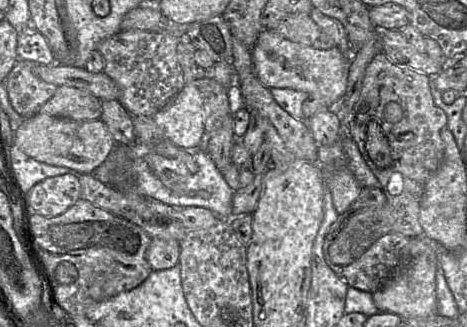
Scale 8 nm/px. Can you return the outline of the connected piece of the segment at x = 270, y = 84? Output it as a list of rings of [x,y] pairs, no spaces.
[[[263,29],[250,52],[256,77],[269,89],[290,88],[306,92],[326,108],[334,106],[345,94],[350,61],[337,47],[318,50]]]

